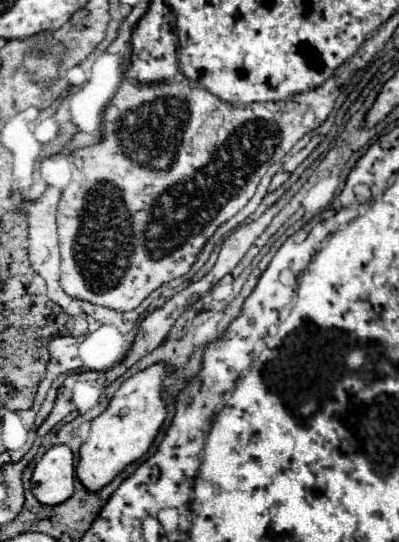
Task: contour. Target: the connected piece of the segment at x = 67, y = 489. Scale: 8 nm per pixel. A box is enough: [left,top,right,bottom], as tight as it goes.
[32,445,74,505]

